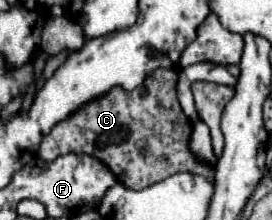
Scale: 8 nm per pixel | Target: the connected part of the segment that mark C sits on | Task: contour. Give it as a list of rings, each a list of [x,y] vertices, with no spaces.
[[[157,68],[131,92],[115,86],[107,94],[89,100],[69,118],[55,124],[49,134],[43,134],[37,150],[39,158],[53,162],[55,158],[71,152],[89,154],[101,160],[113,172],[117,182],[133,190],[143,190],[145,186],[177,172],[191,172],[213,180],[213,166],[201,162],[189,150],[193,126],[179,106],[177,78],[177,70]]]

